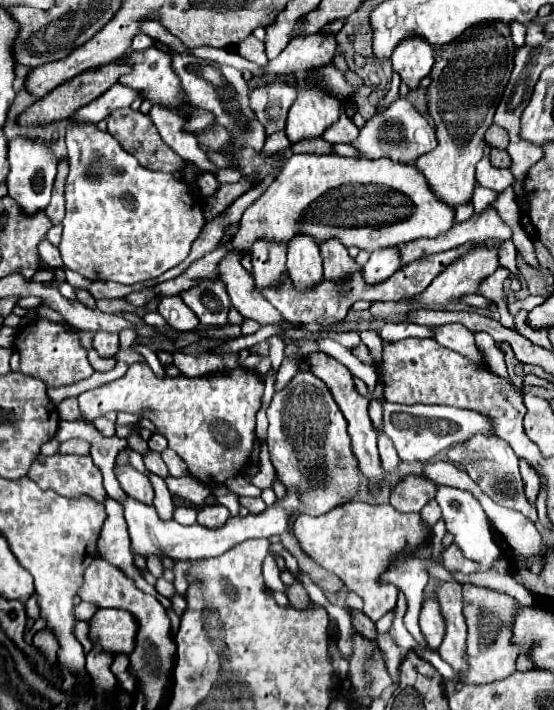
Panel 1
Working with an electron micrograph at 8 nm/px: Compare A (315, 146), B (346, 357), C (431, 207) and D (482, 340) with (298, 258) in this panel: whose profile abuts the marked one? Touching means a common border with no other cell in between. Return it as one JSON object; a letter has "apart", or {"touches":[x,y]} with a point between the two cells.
{"A":"apart","B":"apart","C":{"touches":[304,234]},"D":"apart"}

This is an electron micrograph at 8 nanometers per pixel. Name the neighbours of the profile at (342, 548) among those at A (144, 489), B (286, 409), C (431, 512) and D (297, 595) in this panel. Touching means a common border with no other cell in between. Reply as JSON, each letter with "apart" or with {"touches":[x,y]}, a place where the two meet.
{"A":"apart","B":{"touches":[325,512]},"C":{"touches":[423,520]},"D":"apart"}

